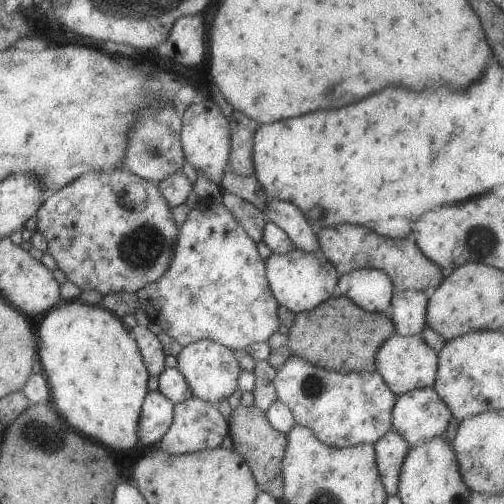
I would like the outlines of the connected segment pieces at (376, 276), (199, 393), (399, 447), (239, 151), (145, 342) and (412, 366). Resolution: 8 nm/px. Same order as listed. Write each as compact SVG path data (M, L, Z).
M358 269L339 275L333 296L345 296L371 313L391 315L391 298L396 292L387 274L378 269Z
M202 339L183 347L176 358L176 368L182 373L191 393L196 398L217 405L239 389L239 376L242 369L238 365L238 358L234 355L234 351L228 347Z
M388 431L374 445L378 470L388 495L397 495L403 462L411 446L398 431Z
M236 111L229 117L231 128L231 153L229 168L237 175L254 177L253 144L255 132L251 129L251 118L242 111Z
M137 325L132 331L150 376L157 377L166 366L164 363L166 355L158 336L143 325Z
M396 333L380 345L376 355L377 371L398 397L417 388L434 387L438 363L439 353L428 346L420 335L402 336Z

